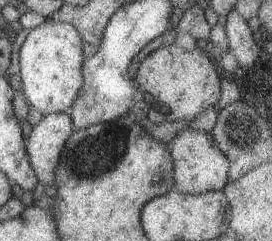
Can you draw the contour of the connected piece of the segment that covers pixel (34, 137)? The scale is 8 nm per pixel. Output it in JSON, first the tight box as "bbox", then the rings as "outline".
{"bbox":[26,113,74,192],"outline":[[[48,113],[42,116],[38,124],[32,126],[32,130],[28,136],[28,144],[26,144],[27,157],[30,166],[36,175],[40,184],[46,186],[46,192],[50,190],[48,184],[55,184],[55,170],[57,169],[58,159],[62,152],[62,147],[66,139],[74,132],[71,118],[67,114]]]}

